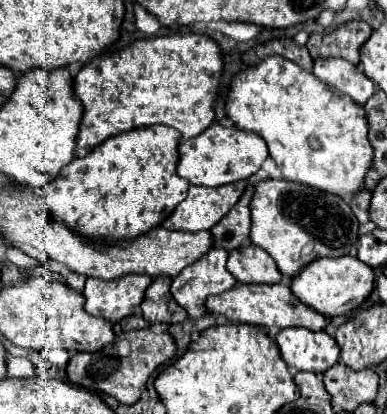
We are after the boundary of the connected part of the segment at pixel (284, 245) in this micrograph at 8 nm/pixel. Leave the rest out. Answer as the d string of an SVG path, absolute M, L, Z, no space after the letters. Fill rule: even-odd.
M262 179L254 185L250 199L254 245L266 249L276 261L284 279L294 277L302 267L320 257L348 255L358 241L358 221L350 205L334 195L286 179Z

